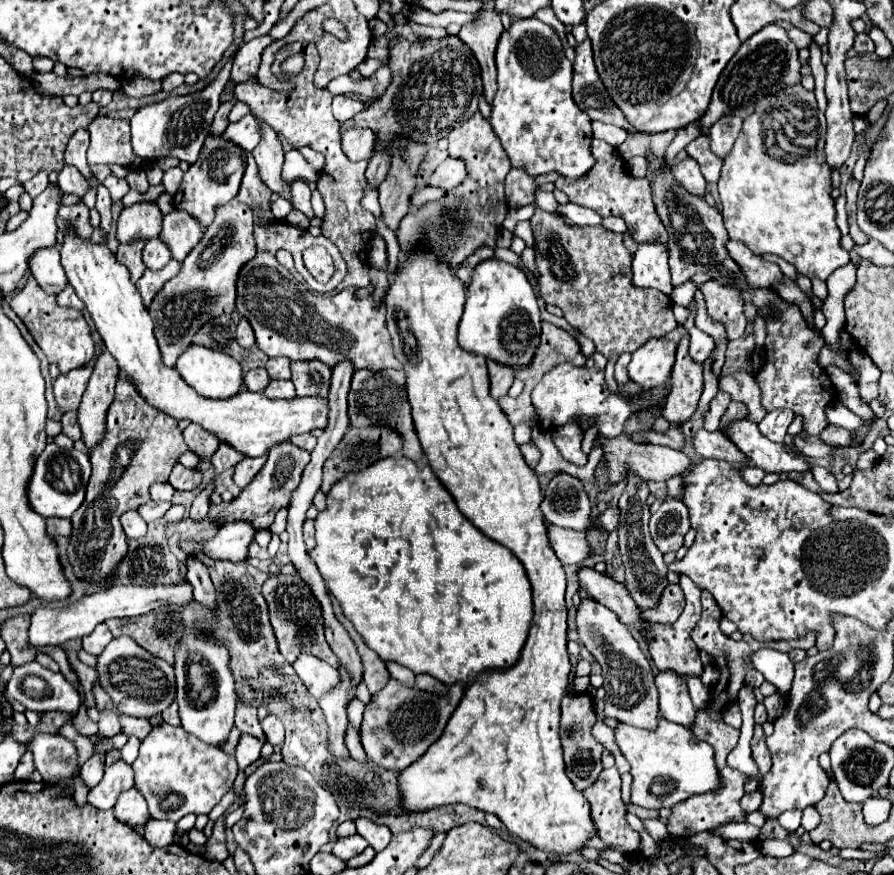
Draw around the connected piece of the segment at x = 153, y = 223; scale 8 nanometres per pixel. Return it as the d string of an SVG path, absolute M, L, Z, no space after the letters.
M141 202L121 210L117 220L117 240L119 244L131 244L135 240L149 240L161 234L163 214L155 202Z

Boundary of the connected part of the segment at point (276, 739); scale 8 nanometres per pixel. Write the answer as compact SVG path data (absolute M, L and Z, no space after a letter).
M269 714L269 716L261 722L261 726L263 726L263 732L265 732L267 740L269 740L273 746L281 746L281 744L283 744L283 740L285 740L285 730L283 730L283 724L281 724L275 716Z

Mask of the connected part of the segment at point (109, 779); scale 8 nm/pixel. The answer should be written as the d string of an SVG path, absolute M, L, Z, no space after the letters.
M117 760L105 768L103 780L89 790L89 802L95 808L107 810L113 808L121 792L127 792L135 786L133 780L133 768L125 760Z

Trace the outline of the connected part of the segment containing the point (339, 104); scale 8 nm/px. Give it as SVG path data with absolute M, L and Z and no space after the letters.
M335 96L333 98L333 116L339 122L347 122L353 118L357 112L361 112L365 102L361 98L351 98L351 96Z

